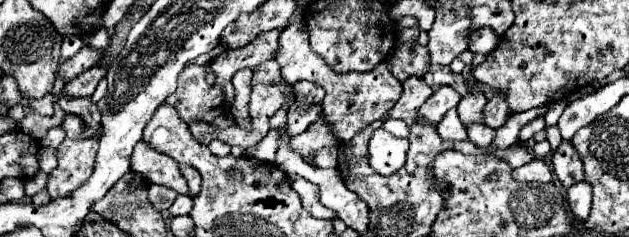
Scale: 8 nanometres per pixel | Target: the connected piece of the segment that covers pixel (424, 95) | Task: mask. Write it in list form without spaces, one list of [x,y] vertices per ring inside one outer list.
[[[408,77],[402,83],[402,87],[404,87],[402,97],[398,99],[398,103],[390,109],[390,113],[386,117],[402,119],[402,121],[406,121],[408,127],[412,127],[416,123],[416,113],[418,113],[420,105],[432,95],[432,89],[420,77]]]

